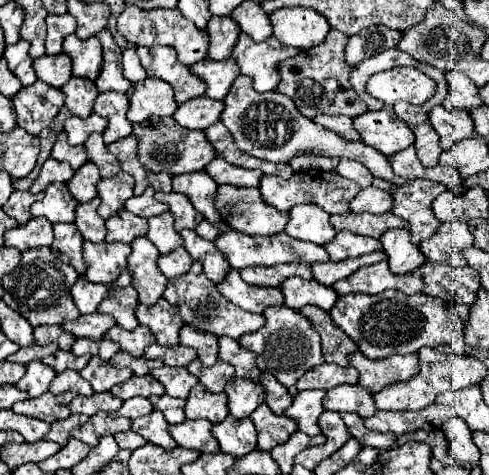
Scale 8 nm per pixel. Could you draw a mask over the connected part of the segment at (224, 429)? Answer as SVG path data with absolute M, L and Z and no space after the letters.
M231 414L223 420L213 424L213 436L219 440L221 452L233 456L245 456L257 446L257 430L249 418L233 418Z

